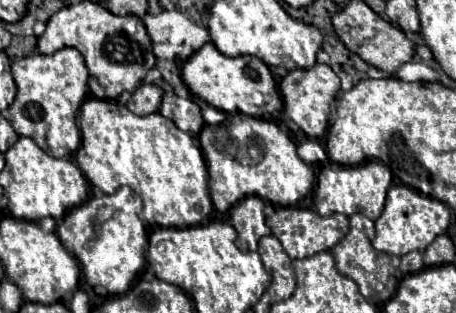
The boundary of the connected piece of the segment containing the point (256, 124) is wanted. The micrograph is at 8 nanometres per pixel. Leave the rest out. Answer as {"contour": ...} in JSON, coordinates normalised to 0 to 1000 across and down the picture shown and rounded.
{"contour":[[[504,364],[487,396],[443,409],[439,473],[456,530],[461,633],[482,677],[496,677],[535,626],[570,626],[610,658],[649,658],[684,613],[684,537],[658,511],[636,435],[592,383]]]}

